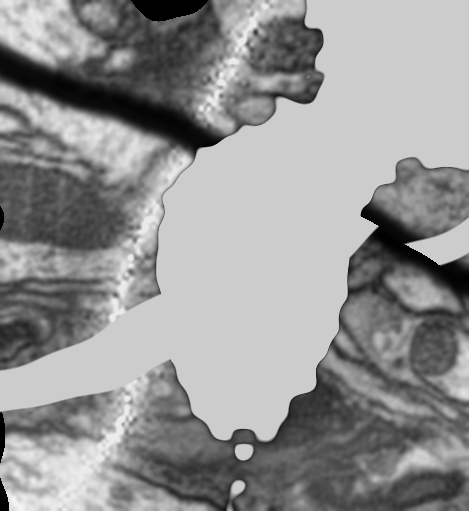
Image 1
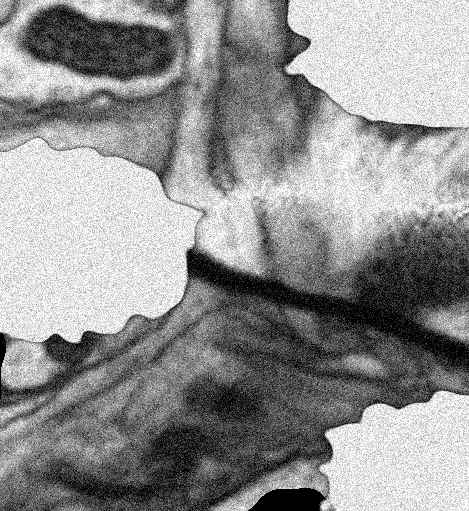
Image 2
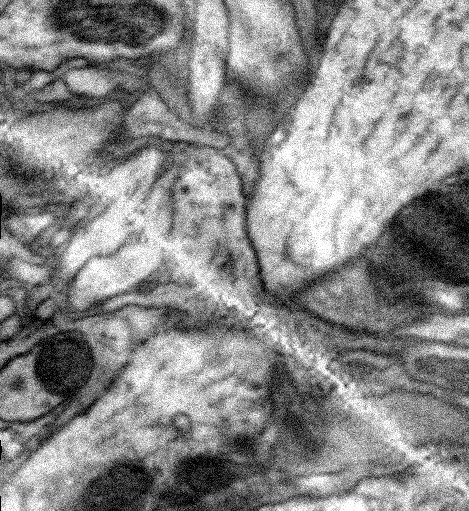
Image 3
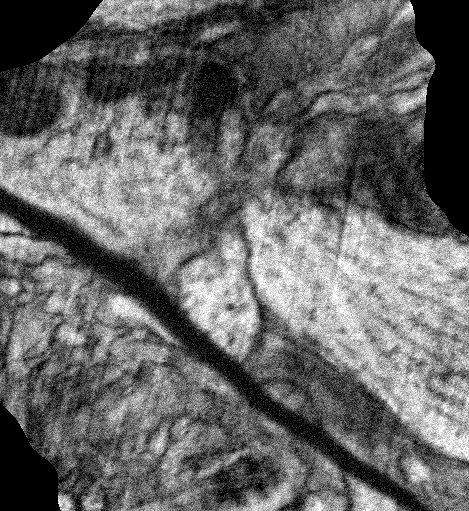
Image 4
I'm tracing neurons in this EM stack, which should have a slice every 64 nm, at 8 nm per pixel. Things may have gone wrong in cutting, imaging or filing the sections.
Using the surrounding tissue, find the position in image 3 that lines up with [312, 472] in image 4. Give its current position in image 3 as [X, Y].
[189, 4]

